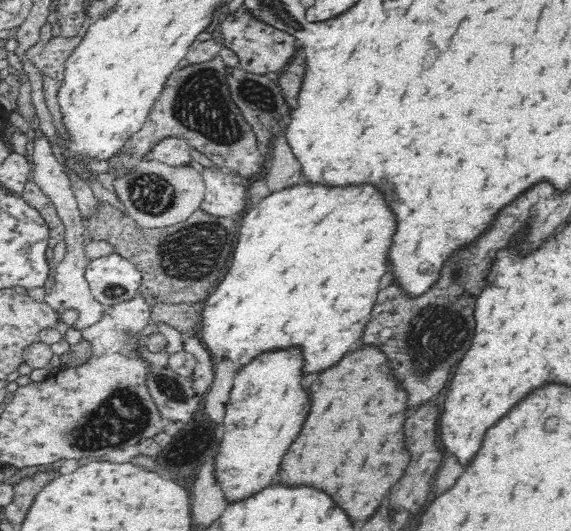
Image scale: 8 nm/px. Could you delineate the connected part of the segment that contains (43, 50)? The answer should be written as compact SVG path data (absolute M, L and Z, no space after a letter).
M61 34L58 37L51 37L48 41L39 39L37 43L25 49L26 58L45 75L62 81L65 77L65 60L81 39L78 34L71 37Z

